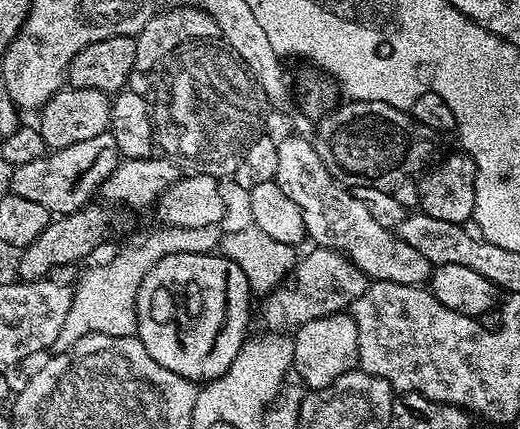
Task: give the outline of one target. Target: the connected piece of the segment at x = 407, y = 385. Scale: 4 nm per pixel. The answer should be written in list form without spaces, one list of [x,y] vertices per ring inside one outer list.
[[[369,282],[366,293],[358,297],[350,308],[354,325],[358,325],[358,357],[359,370],[380,377],[389,383],[396,393],[421,395],[430,401],[443,402],[443,394],[434,390],[445,391],[450,395],[455,390],[462,391],[465,396],[472,396],[472,359],[486,359],[490,349],[493,328],[483,327],[471,315],[454,313],[454,309],[446,309],[442,301],[433,297],[431,291],[423,286],[411,287],[397,283]]]

